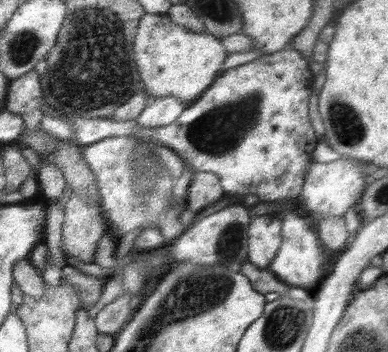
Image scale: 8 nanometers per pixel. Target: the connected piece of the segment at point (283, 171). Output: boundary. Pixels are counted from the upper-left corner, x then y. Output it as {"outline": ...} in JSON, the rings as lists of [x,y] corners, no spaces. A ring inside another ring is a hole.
{"outline":[[[286,48],[282,50],[277,50],[269,55],[261,55],[258,59],[254,59],[251,62],[242,64],[227,71],[224,71],[220,76],[218,76],[215,81],[199,96],[196,102],[188,105],[186,109],[181,112],[181,115],[174,121],[172,124],[158,127],[156,129],[143,129],[138,126],[138,123],[135,120],[127,121],[115,121],[111,118],[74,118],[69,117],[68,115],[61,114],[57,110],[48,108],[48,104],[40,104],[40,111],[43,115],[55,116],[56,118],[61,118],[70,124],[72,132],[74,132],[75,142],[85,146],[88,144],[94,144],[100,140],[110,137],[126,137],[129,134],[141,135],[141,138],[150,138],[153,142],[159,142],[159,144],[165,145],[175,151],[175,153],[191,167],[194,167],[195,171],[208,171],[212,172],[215,175],[218,175],[221,187],[226,196],[243,196],[246,197],[248,194],[256,194],[260,202],[274,202],[276,200],[282,201],[292,201],[296,202],[299,198],[299,194],[302,190],[302,185],[304,182],[306,165],[312,159],[312,152],[314,152],[314,144],[318,142],[317,134],[313,130],[313,126],[310,122],[309,117],[309,101],[311,96],[311,91],[314,84],[317,82],[314,78],[316,70],[311,62],[302,58],[302,55],[298,50],[293,48]]]}

